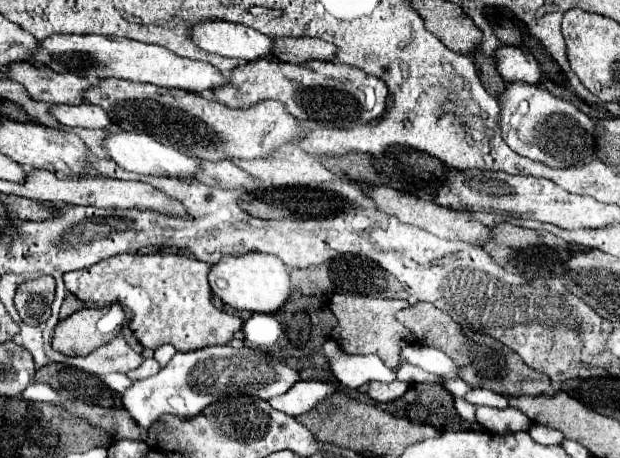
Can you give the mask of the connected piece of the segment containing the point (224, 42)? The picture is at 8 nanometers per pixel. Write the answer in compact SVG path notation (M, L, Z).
M220 19L198 21L190 31L190 39L208 53L236 57L242 61L270 57L272 51L272 39L268 35L258 33L246 25Z

